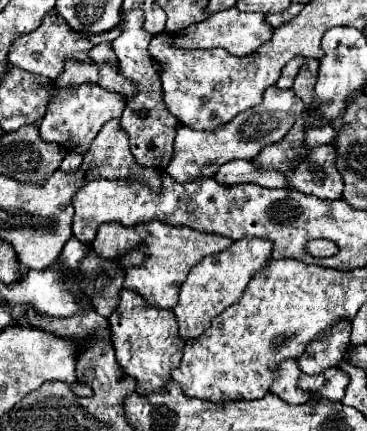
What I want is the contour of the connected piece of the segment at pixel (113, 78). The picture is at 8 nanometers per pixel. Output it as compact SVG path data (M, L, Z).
M104 67L100 71L100 83L98 85L102 85L104 89L110 89L110 91L118 91L124 97L128 97L128 95L134 93L134 85L128 79L124 79L118 73L118 69L112 69L112 67Z

